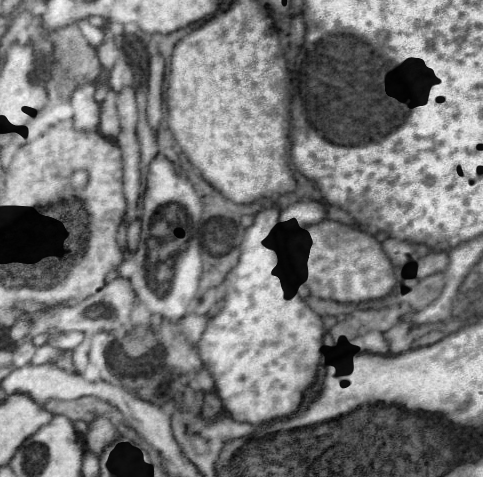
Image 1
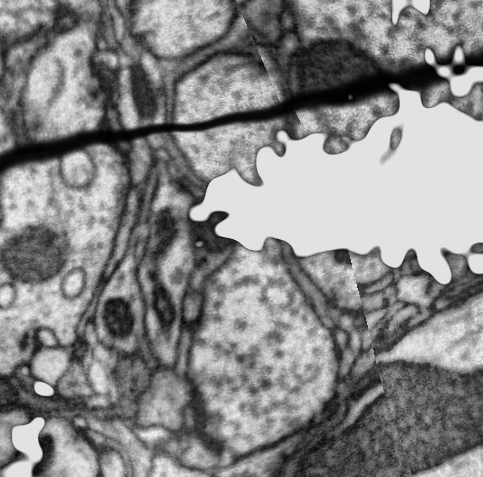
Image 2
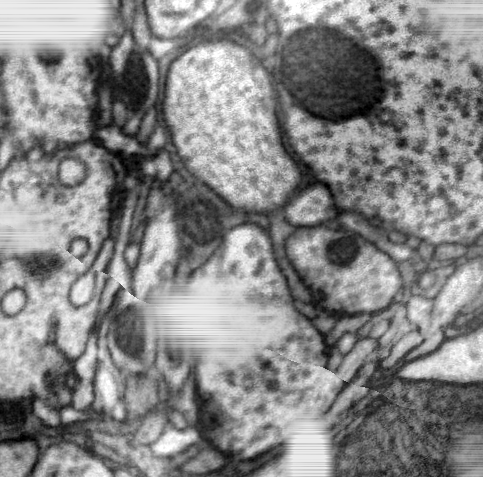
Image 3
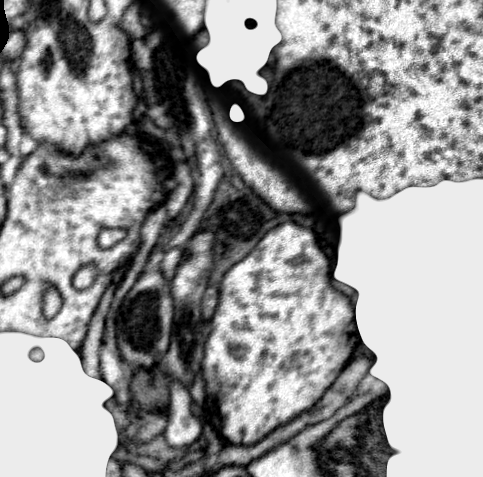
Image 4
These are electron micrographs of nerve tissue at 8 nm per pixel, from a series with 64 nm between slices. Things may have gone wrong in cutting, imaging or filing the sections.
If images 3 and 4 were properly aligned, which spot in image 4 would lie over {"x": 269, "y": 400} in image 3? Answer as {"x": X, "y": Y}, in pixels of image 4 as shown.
{"x": 267, "y": 377}

